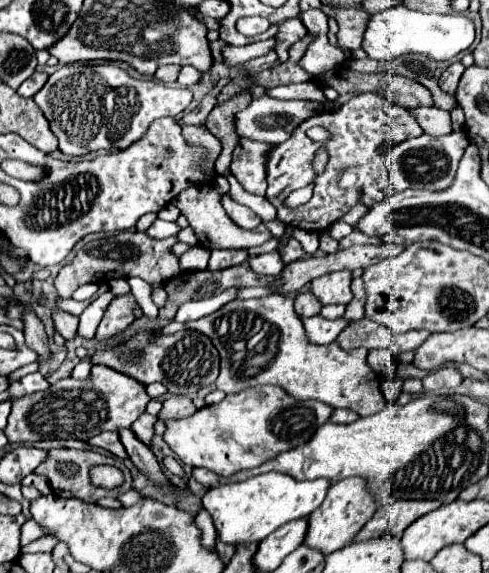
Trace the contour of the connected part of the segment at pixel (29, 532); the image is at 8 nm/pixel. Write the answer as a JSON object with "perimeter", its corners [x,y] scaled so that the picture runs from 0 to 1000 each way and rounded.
{"perimeter":[[[57,906],[57,909],[45,916],[45,941],[41,941],[41,951],[57,951],[57,948],[82,941],[82,937],[94,937],[94,934],[102,934],[98,923],[86,923],[74,909]]]}

